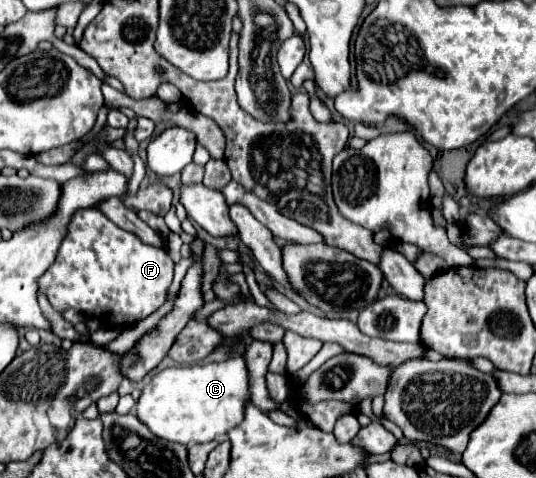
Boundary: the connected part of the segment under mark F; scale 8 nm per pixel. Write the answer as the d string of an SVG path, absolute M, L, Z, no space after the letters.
M84 209L72 215L68 231L60 243L60 251L56 253L56 261L38 279L38 293L46 295L50 305L60 313L64 313L66 309L76 309L88 317L98 317L104 325L122 327L138 323L140 319L154 313L168 297L172 277L174 261L164 247L148 247L148 243L140 243L136 235L114 225L98 209Z

